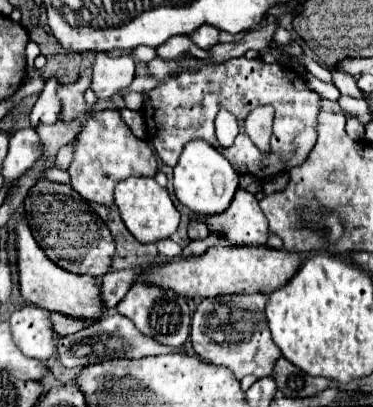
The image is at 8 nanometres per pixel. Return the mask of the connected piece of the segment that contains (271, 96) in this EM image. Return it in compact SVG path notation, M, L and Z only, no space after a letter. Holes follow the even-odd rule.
M160 57L152 59L148 63L148 69L150 69L150 75L156 77L162 85L158 85L156 89L152 89L146 97L144 93L144 121L146 121L146 127L148 127L148 139L152 141L158 157L174 167L184 145L192 139L204 139L208 141L210 145L214 145L216 149L220 149L222 155L228 157L228 161L232 163L232 167L236 169L238 175L256 175L258 181L266 181L268 177L272 175L278 175L278 173L284 173L284 171L290 171L292 167L300 165L310 149L314 147L316 143L316 117L320 113L320 95L310 91L306 87L306 81L292 69L284 69L280 67L278 63L264 63L262 59L246 59L246 57L234 58L227 61L225 64L219 65L202 65L198 71L184 71L176 77L172 77L170 73L176 69L176 61L164 61ZM260 105L272 105L276 109L276 115L274 115L274 135L272 135L272 141L270 141L270 153L262 153L258 151L258 147L250 141L250 137L246 135L244 131L244 119L248 117L248 113L254 109L254 107L260 107ZM220 109L228 109L230 113L234 113L240 121L240 133L234 141L232 147L224 149L218 145L218 139L214 137L214 117Z

